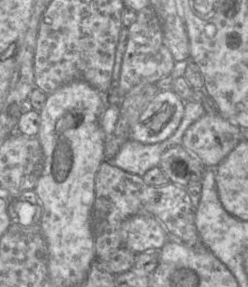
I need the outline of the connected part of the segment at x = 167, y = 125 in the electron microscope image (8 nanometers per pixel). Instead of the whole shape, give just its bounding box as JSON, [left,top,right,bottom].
[130,90,185,144]

